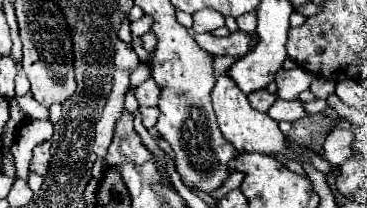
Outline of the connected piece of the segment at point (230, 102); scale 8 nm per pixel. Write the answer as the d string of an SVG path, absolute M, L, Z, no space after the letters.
M224 73L216 85L214 85L214 91L212 91L212 103L214 103L214 111L216 111L216 117L218 117L218 125L224 133L224 137L236 147L238 153L266 153L266 155L284 155L292 161L298 161L298 163L310 163L314 169L322 171L324 174L333 172L336 168L324 157L316 155L314 151L306 151L306 155L298 155L294 149L288 147L286 143L286 137L282 135L282 131L278 129L278 123L274 119L270 119L266 113L260 113L260 111L254 111L248 103L248 97L238 89L238 85L234 85L234 81L230 81L228 73Z

